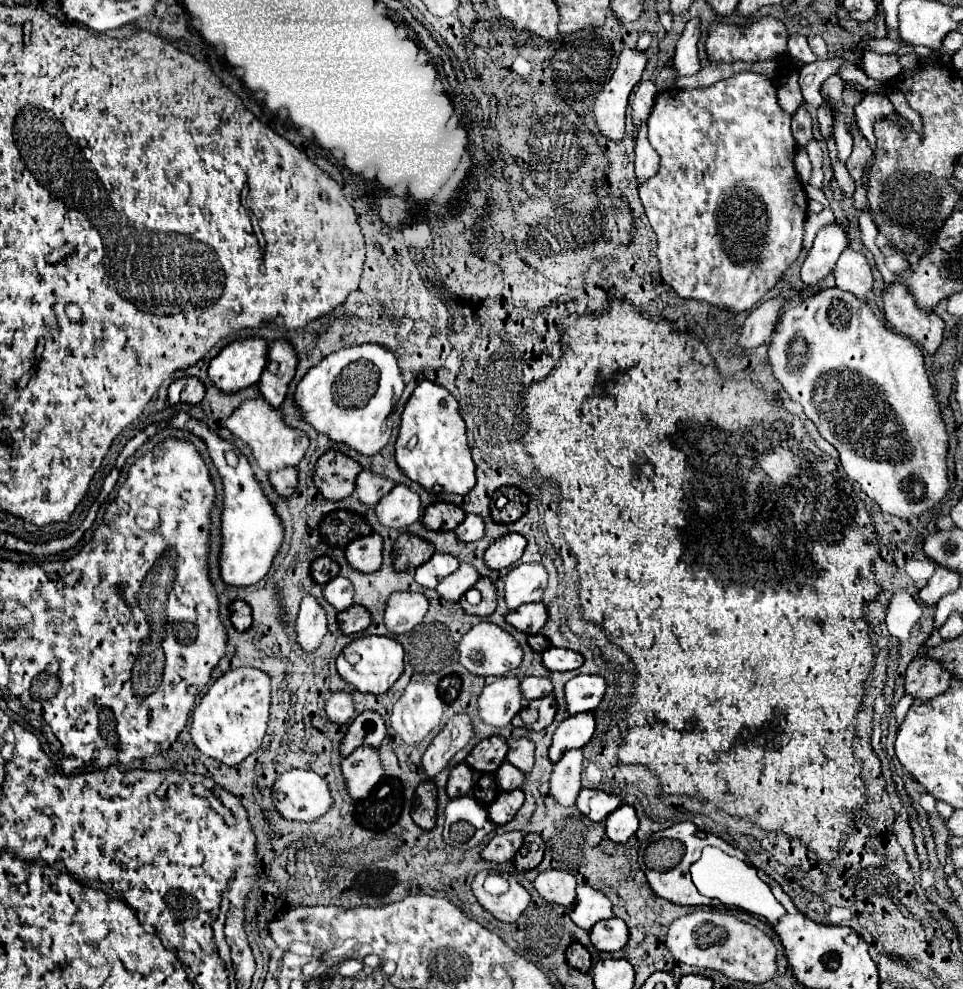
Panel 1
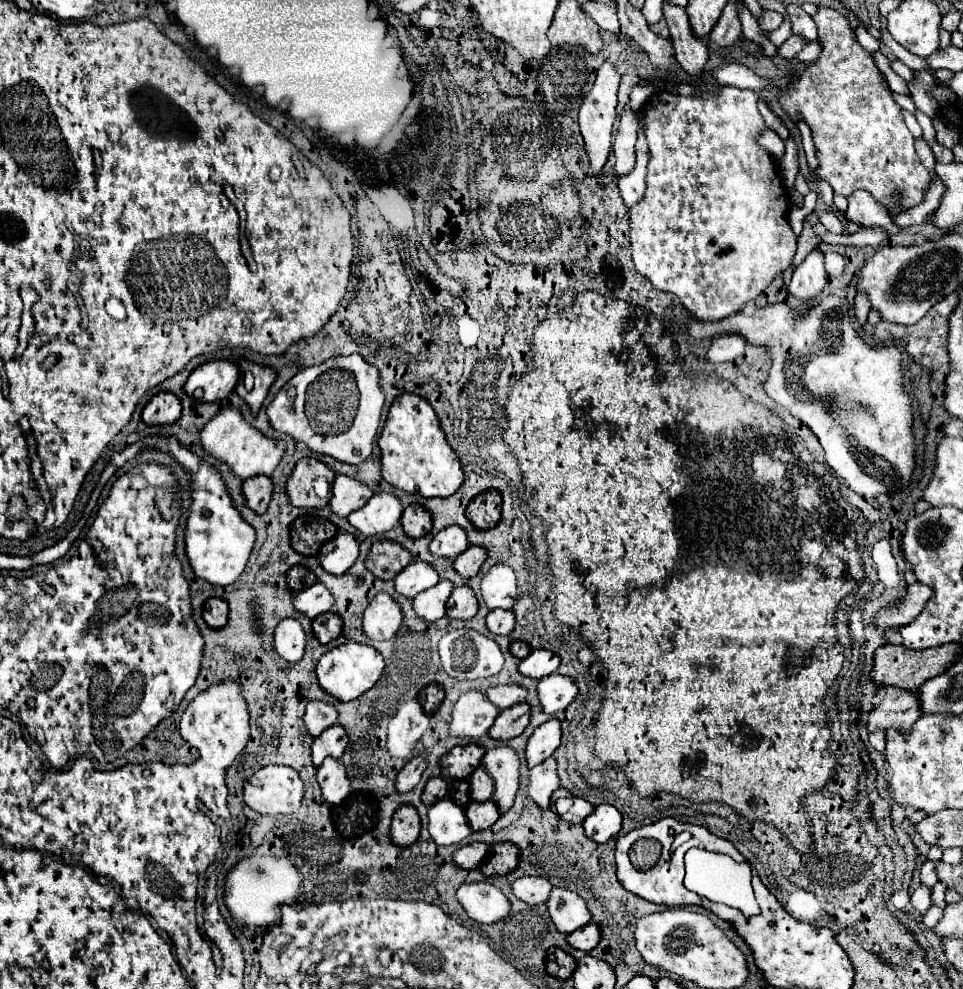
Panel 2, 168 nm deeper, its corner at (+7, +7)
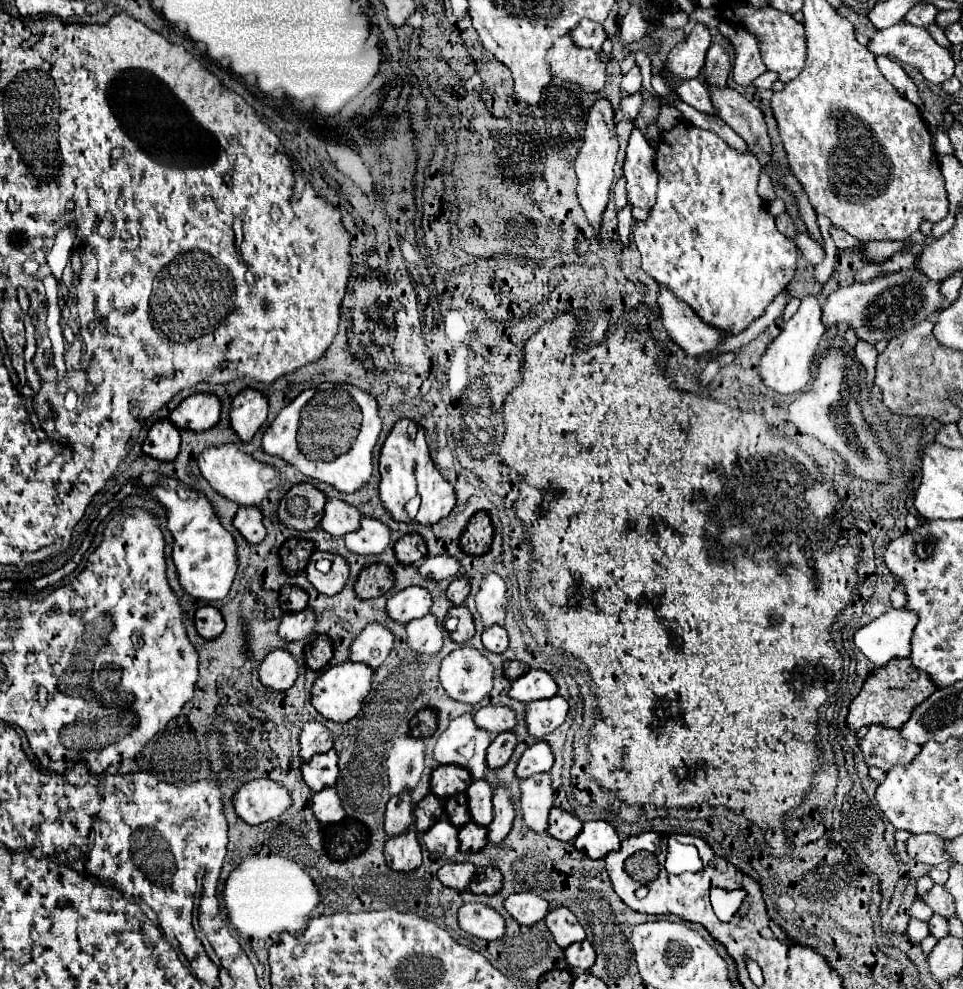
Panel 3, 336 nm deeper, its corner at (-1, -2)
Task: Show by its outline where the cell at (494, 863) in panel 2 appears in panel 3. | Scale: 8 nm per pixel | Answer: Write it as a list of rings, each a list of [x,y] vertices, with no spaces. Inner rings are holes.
[[[477,868],[469,890],[473,890],[475,894],[497,894],[503,888],[503,874],[499,868]]]

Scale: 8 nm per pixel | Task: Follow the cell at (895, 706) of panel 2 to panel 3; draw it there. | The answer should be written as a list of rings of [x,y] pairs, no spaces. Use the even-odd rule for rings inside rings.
[[[871,724],[861,740],[861,750],[869,766],[879,766],[889,772],[895,764],[909,764],[919,754],[921,746],[905,740],[901,728],[881,728],[881,724]]]

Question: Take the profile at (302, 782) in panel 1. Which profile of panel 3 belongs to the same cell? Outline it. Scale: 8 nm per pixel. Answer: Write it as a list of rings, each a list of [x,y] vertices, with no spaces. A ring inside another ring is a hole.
[[[259,778],[243,784],[233,796],[233,802],[237,814],[247,824],[263,824],[285,814],[285,810],[291,808],[293,798],[283,784],[269,778]]]

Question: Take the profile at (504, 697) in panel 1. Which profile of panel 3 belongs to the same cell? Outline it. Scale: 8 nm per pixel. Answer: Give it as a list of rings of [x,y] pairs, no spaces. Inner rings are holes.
[[[463,714],[451,720],[449,728],[439,736],[435,760],[439,764],[459,764],[471,772],[473,780],[479,780],[487,768],[485,754],[491,742],[493,736],[473,724],[473,714]]]

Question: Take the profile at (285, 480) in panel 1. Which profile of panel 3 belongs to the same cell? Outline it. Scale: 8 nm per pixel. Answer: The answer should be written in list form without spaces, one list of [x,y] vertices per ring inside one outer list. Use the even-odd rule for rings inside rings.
[[[241,506],[233,524],[251,544],[259,544],[267,534],[259,506]]]

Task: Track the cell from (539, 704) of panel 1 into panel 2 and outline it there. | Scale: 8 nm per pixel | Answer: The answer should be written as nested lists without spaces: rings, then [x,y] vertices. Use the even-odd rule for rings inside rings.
[[[519,703],[517,707],[509,707],[509,711],[501,711],[489,729],[489,737],[495,741],[509,741],[523,733],[529,723],[529,705]]]

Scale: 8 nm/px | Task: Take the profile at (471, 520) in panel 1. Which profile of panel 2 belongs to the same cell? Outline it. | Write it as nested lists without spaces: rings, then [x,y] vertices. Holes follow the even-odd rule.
[[[447,527],[447,529],[439,531],[429,543],[431,555],[445,557],[445,559],[453,559],[453,557],[461,555],[467,547],[469,547],[467,535],[465,535],[465,531],[461,531],[461,527]]]

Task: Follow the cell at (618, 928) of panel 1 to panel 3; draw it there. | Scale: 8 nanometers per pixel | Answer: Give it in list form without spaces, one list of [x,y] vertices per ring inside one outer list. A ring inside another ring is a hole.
[[[583,940],[583,942],[577,942],[577,944],[569,946],[565,950],[565,958],[567,958],[567,964],[571,968],[589,970],[593,966],[593,962],[595,962],[595,950],[589,944],[589,940]]]

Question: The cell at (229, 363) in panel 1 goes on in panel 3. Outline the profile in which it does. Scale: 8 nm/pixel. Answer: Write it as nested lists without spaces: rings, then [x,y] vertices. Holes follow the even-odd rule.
[[[191,394],[169,416],[177,428],[207,430],[219,422],[221,398],[215,394]]]

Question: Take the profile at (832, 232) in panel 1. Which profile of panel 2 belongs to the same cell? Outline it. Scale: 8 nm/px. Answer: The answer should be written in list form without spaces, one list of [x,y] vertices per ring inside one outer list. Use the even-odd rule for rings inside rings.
[[[811,251],[805,261],[795,269],[789,283],[789,293],[801,303],[815,299],[827,283],[827,273],[823,267],[823,253]]]

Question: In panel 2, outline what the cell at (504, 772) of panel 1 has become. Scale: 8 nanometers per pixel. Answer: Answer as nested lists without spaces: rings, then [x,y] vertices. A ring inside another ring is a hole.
[[[481,767],[473,771],[473,775],[469,777],[469,785],[471,785],[469,795],[471,795],[473,801],[483,803],[483,801],[491,799],[491,795],[493,795],[493,781],[489,779],[489,775],[485,775],[485,771],[481,771]]]

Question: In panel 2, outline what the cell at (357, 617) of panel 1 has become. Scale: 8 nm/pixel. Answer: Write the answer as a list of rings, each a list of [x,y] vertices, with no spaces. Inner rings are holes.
[[[329,611],[329,613],[313,619],[311,627],[313,627],[313,633],[319,639],[319,643],[325,645],[325,643],[329,643],[341,635],[341,617],[337,613]]]

